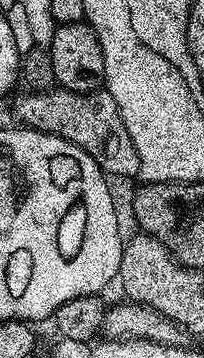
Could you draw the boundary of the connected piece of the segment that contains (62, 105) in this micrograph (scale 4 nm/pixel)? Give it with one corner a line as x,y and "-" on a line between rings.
57,86
49,90
32,89
27,93
29,95
20,95
16,99
16,115
20,118
17,120
23,126
57,135
78,145
86,154
94,157
96,166
105,176
139,176
138,149
134,149
134,141
130,141
130,133
126,133
118,105
107,89
68,91
65,87

